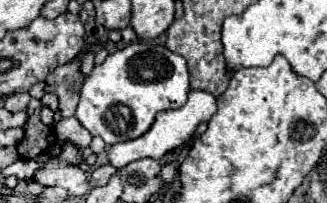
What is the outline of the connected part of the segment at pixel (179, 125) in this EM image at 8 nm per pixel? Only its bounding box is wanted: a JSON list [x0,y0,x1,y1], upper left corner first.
[108,91,214,169]

